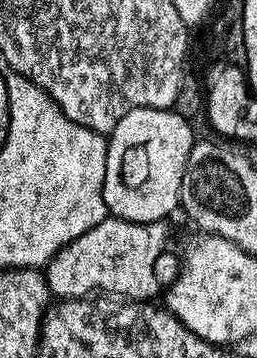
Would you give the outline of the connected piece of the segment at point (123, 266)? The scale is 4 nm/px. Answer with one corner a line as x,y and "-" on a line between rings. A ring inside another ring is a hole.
109,216
89,232
58,250
45,267
47,287
59,300
83,300
96,292
123,294
127,300
151,300
159,290
159,257
171,242
167,220
134,220

